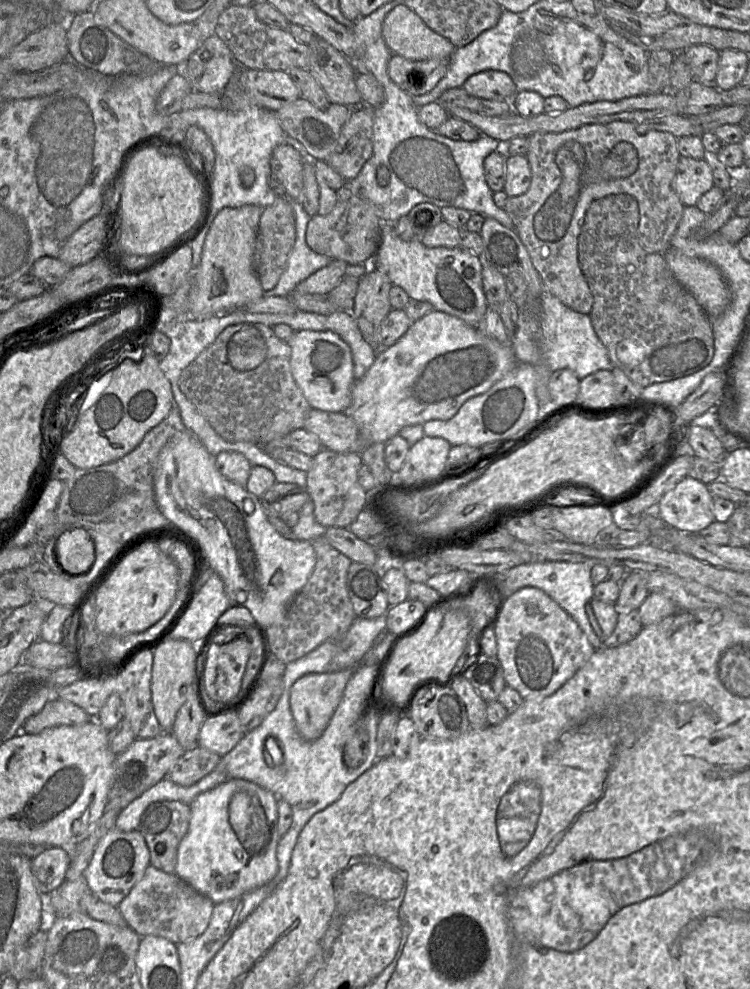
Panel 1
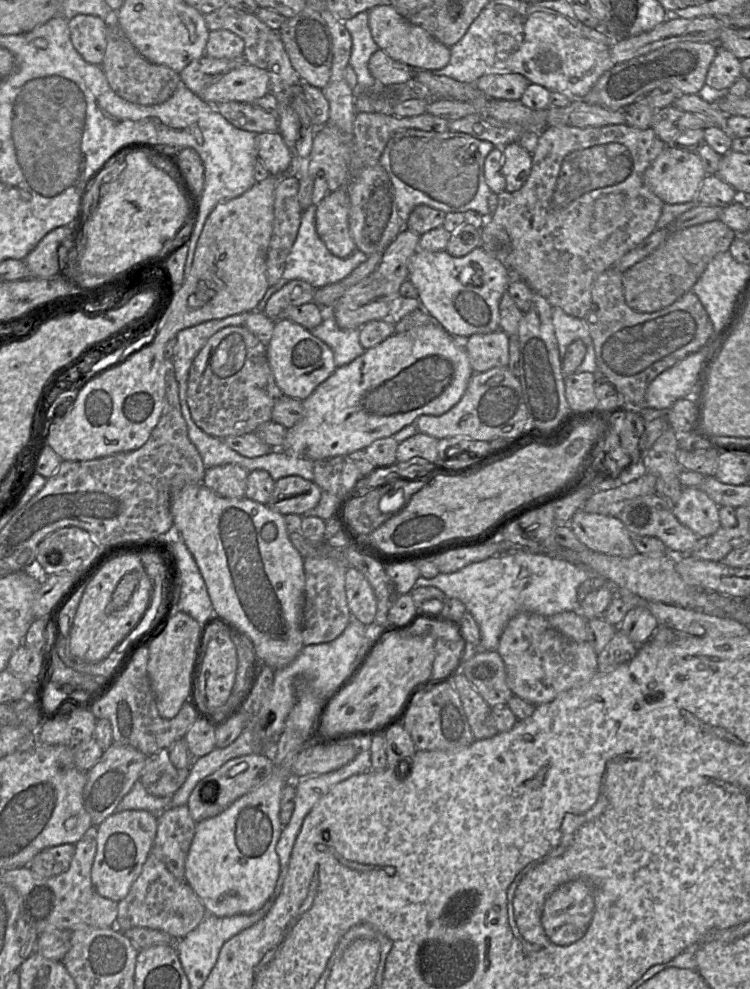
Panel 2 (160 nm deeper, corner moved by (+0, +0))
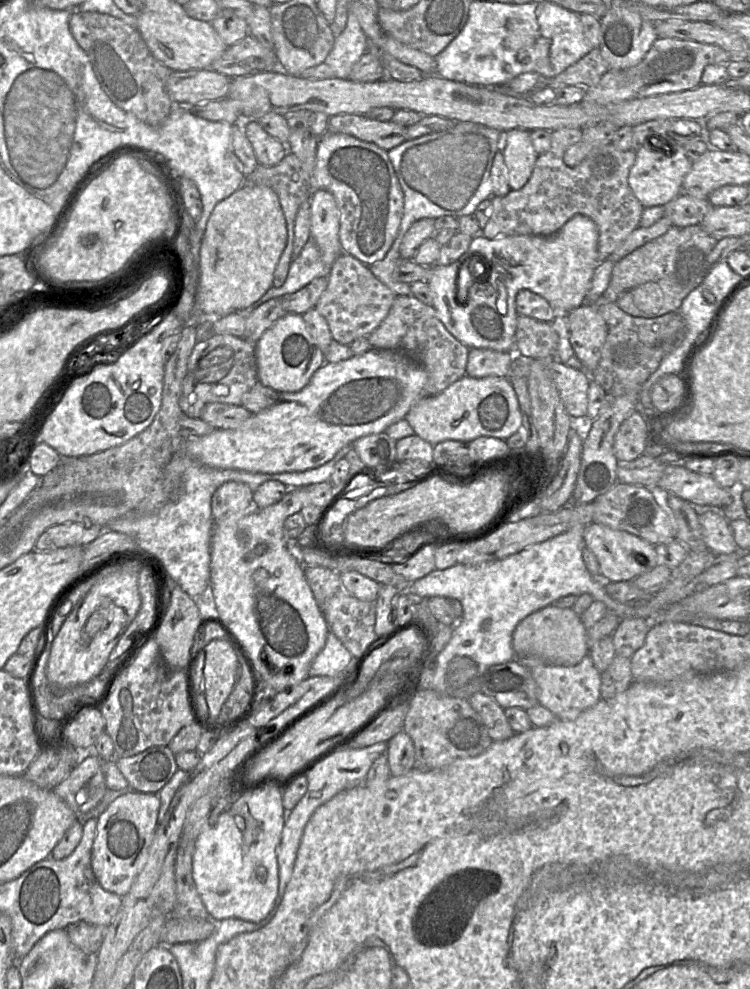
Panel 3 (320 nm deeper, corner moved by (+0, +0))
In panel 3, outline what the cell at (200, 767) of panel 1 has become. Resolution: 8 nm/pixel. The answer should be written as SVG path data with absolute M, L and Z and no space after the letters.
M152 746L130 757L116 757L115 762L128 781L129 788L142 793L158 794L178 770L175 754L168 746Z

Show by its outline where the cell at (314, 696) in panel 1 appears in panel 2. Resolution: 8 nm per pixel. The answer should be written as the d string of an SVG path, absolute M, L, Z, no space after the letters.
M297 675L294 678L293 691L295 704L285 720L283 732L275 743L273 768L268 781L234 801L220 814L196 823L195 834L185 861L185 881L194 889L209 914L220 917L252 914L272 901L280 874L276 846L282 832L279 817L282 791L286 784L294 781L292 765L301 752L302 743L311 731L322 702L304 676Z

